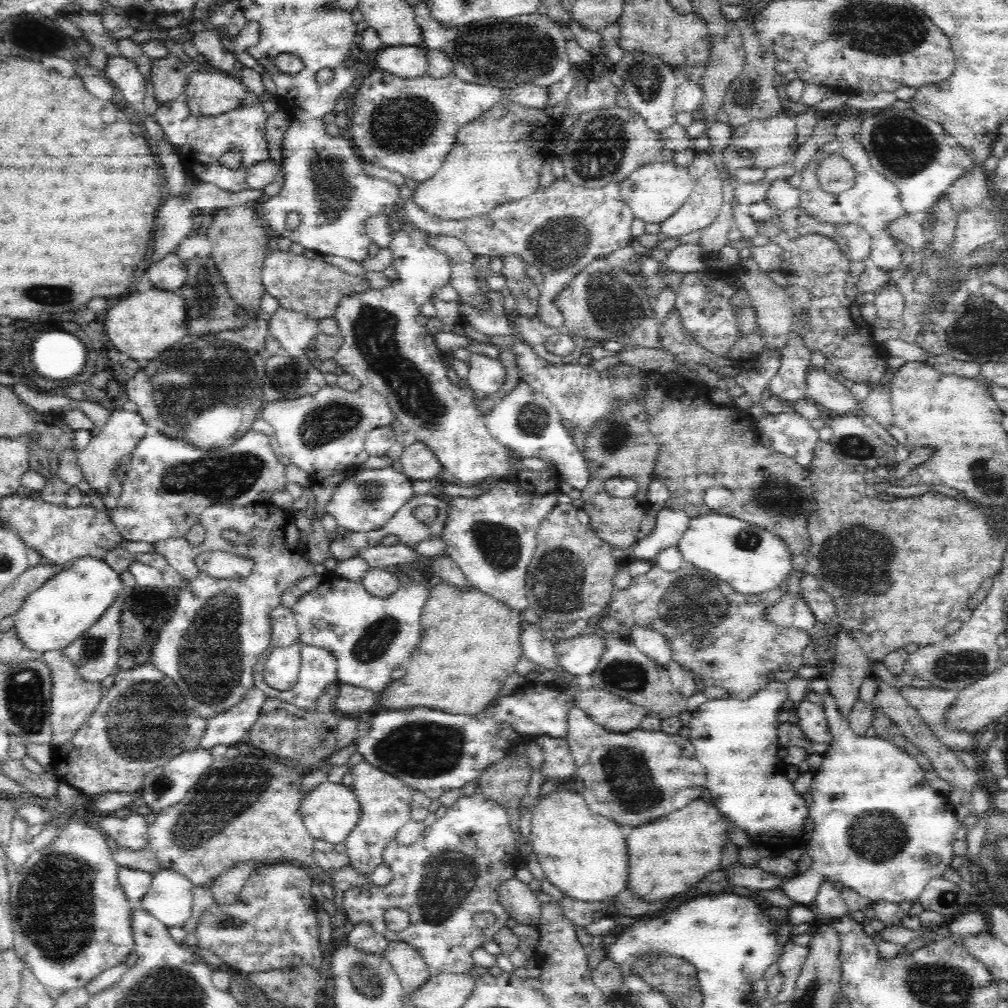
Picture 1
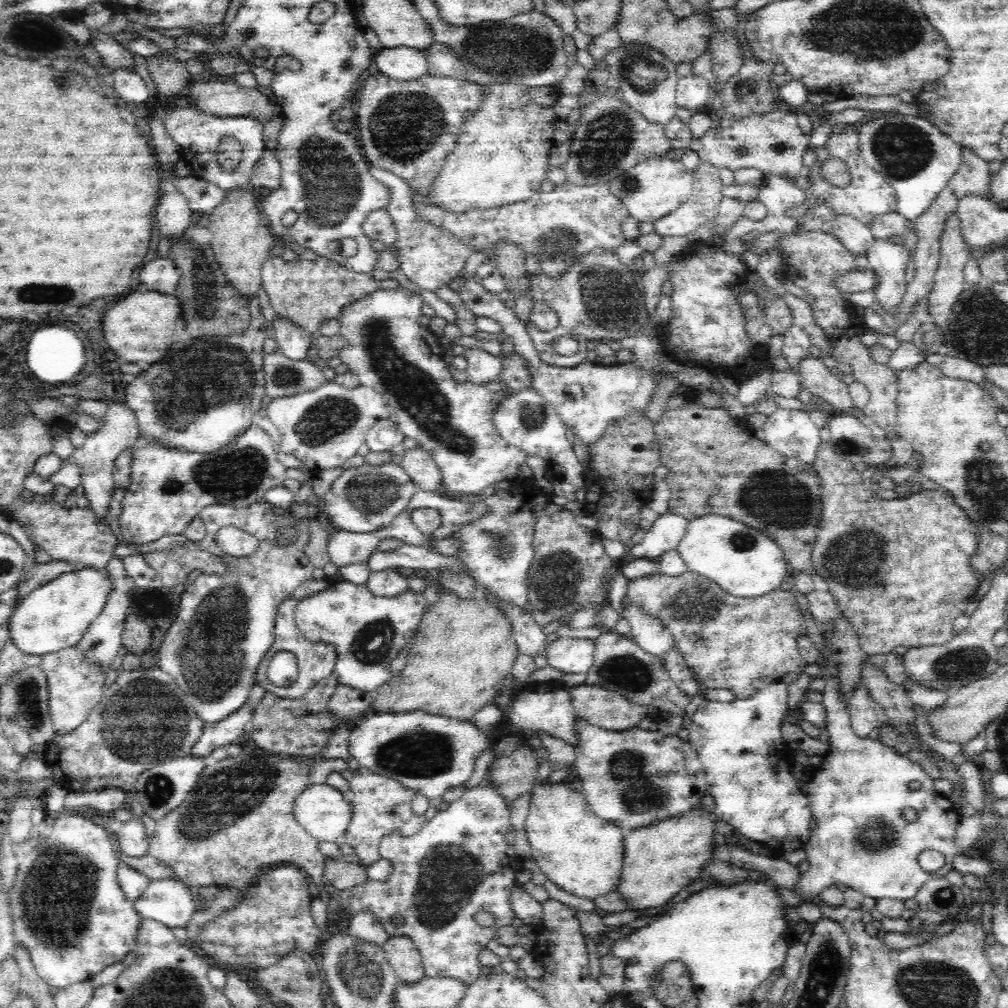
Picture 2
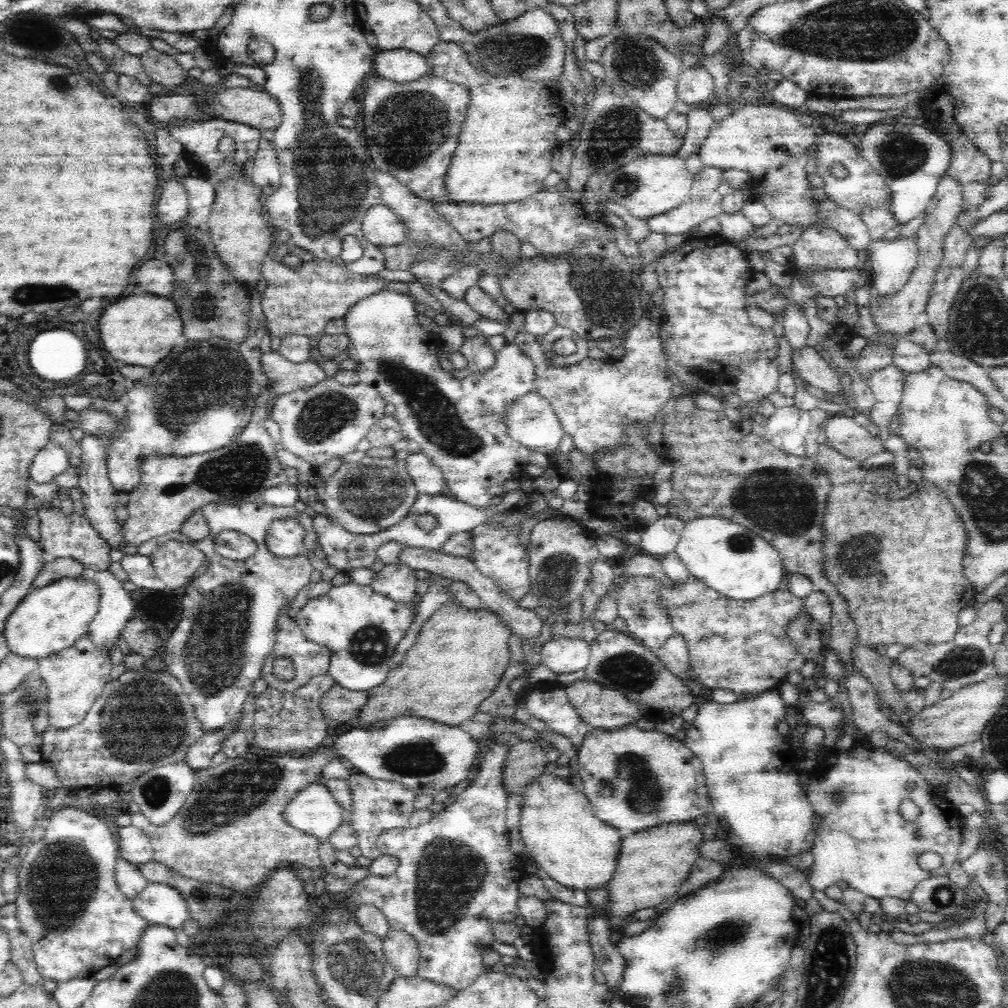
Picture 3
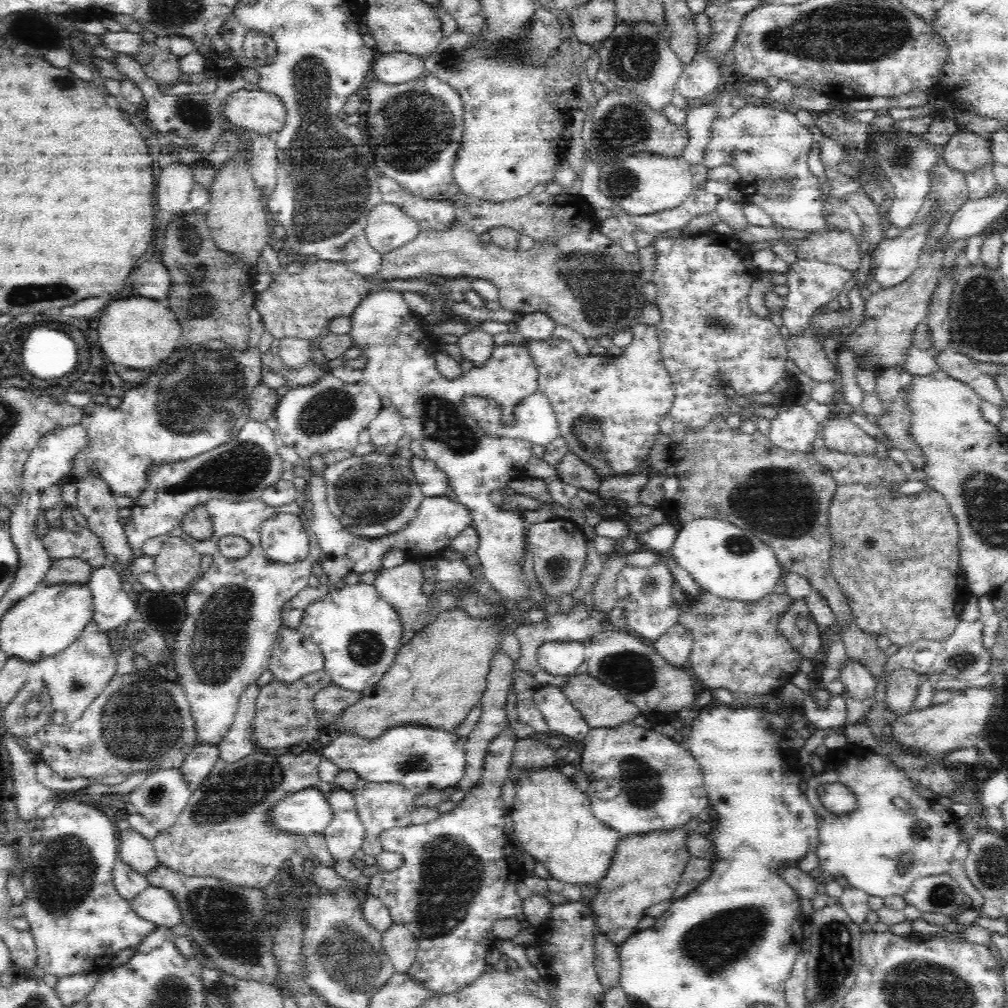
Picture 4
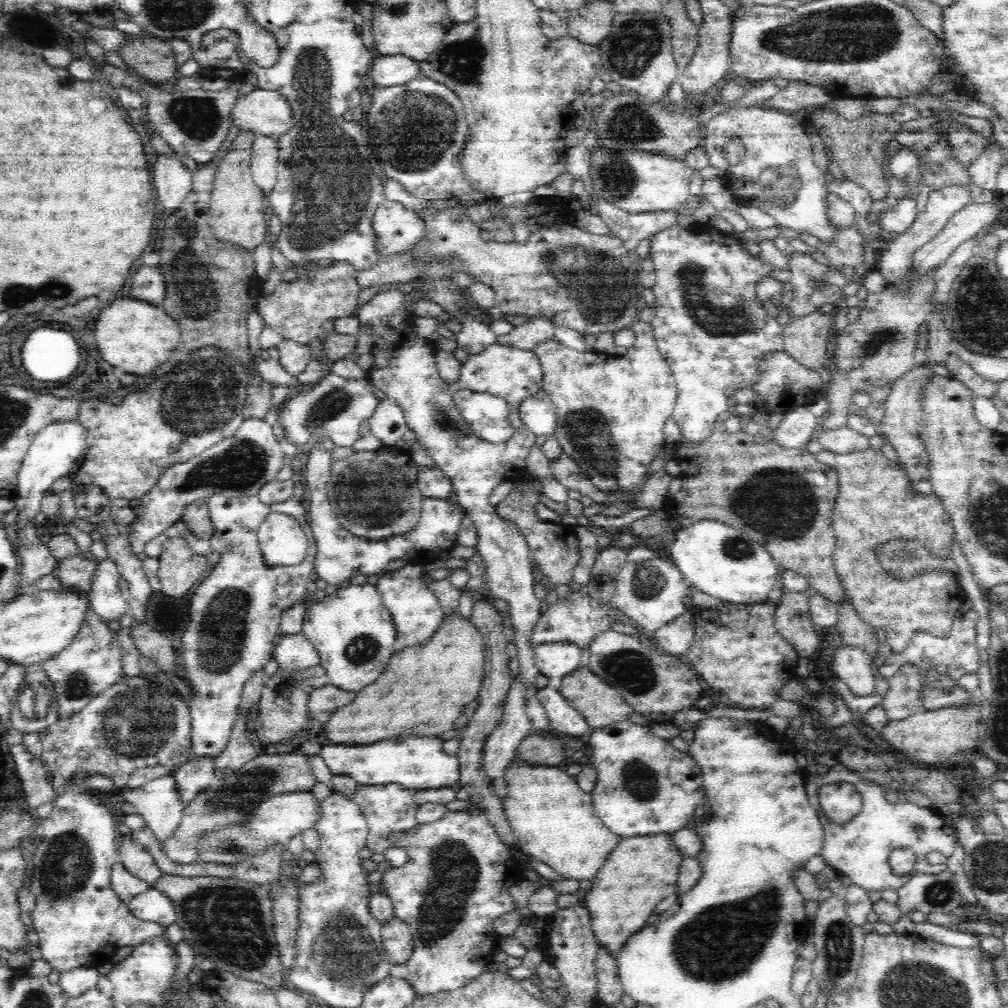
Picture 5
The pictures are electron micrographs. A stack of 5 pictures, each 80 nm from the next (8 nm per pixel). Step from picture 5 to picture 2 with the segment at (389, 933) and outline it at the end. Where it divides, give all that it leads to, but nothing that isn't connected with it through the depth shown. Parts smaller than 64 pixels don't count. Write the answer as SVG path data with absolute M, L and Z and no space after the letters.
M407 936L389 938L383 951L400 982L414 984L426 977L419 950Z

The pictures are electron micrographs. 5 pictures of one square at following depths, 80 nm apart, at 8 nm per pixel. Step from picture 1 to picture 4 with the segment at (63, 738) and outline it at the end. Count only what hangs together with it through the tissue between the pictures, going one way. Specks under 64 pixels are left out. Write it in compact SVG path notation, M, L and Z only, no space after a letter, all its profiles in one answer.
M92 621L68 648L38 661L37 665L42 669L42 680L52 700L50 723L64 726L77 721L108 686L116 672L116 655L108 635L100 633Z

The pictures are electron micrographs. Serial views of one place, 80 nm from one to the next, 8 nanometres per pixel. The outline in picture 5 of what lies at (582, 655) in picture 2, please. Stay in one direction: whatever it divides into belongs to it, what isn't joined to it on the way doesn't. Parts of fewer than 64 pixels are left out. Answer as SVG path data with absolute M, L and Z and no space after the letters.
M550 643L534 650L536 668L548 678L564 678L580 666L583 649L578 644Z

